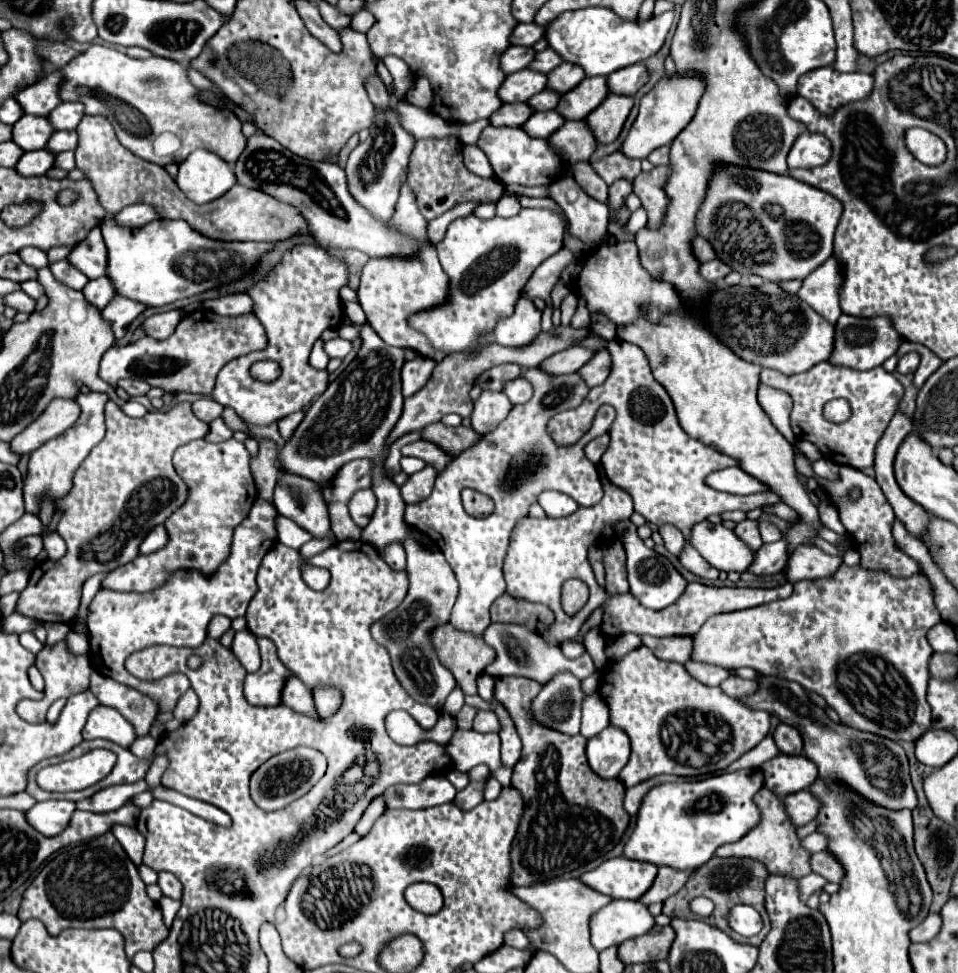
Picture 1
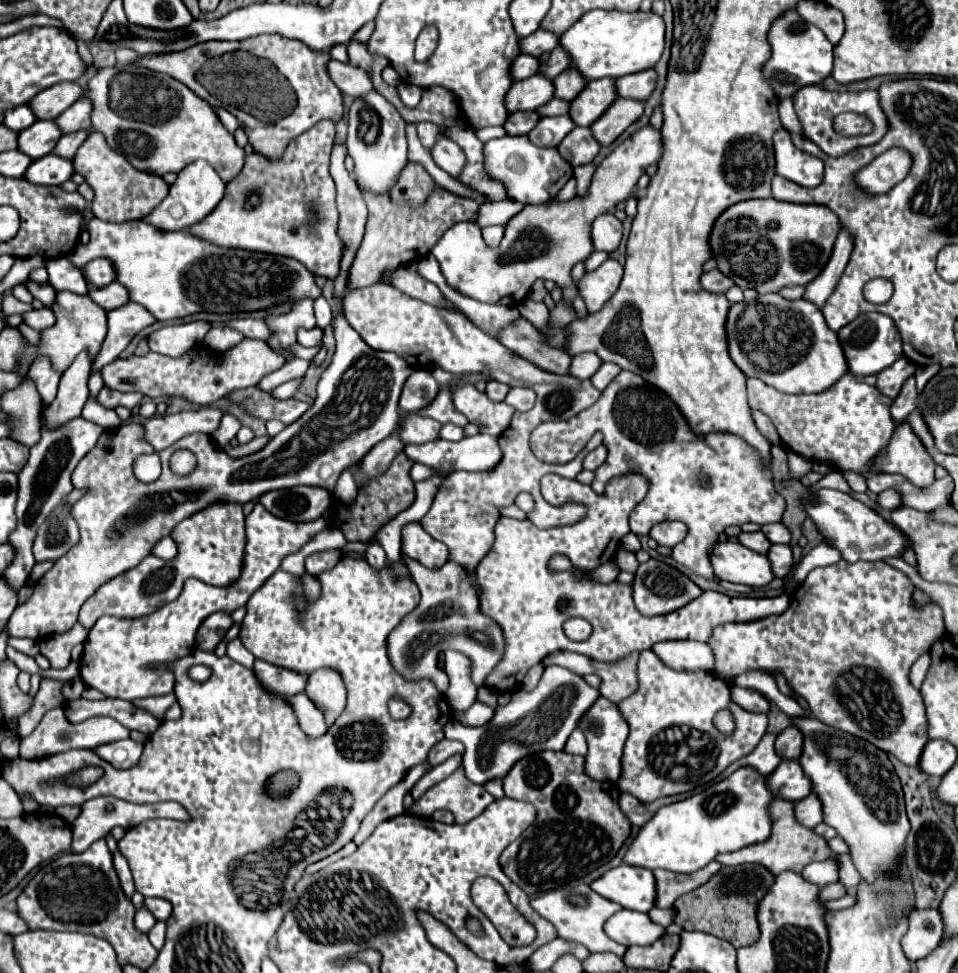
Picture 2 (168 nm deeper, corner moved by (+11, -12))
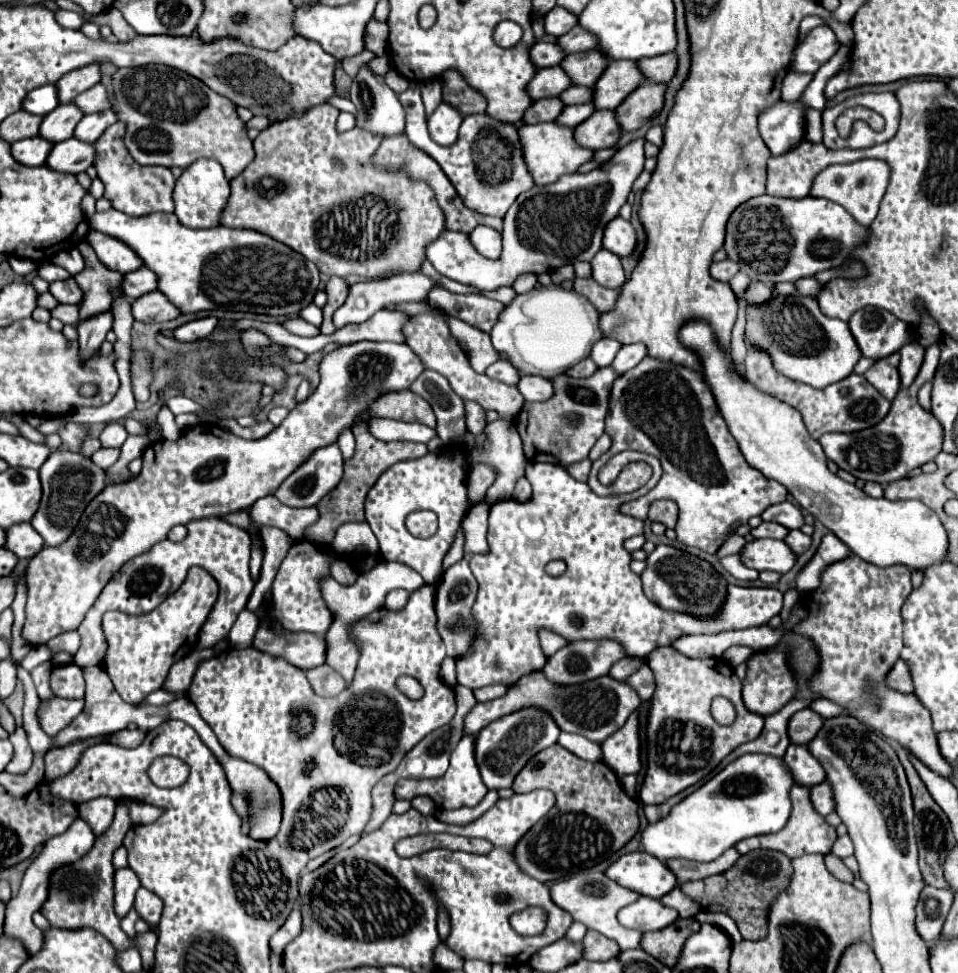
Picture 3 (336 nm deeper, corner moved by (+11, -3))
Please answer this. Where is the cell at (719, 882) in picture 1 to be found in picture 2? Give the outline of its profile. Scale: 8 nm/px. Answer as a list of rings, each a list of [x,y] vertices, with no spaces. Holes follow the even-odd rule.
[[[760,864],[724,866],[704,886],[680,896],[674,902],[674,910],[676,910],[674,922],[680,924],[684,930],[708,932],[722,940],[728,940],[734,948],[750,946],[760,938],[760,930],[756,922],[758,902],[766,896],[772,884],[774,884],[774,874]]]

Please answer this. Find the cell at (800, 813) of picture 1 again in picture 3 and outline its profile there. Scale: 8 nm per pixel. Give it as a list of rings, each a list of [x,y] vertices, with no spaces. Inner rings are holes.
[[[824,781],[816,787],[810,787],[810,801],[814,805],[814,809],[820,813],[820,815],[828,815],[834,811],[834,801],[832,801],[832,791],[830,791],[830,785]]]

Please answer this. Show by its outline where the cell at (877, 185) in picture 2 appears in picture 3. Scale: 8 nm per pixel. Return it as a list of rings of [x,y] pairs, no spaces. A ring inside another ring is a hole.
[[[860,159],[860,161],[848,163],[848,165],[826,167],[814,179],[812,197],[824,197],[824,199],[830,199],[830,201],[842,205],[854,217],[854,221],[868,227],[874,221],[874,217],[878,213],[878,205],[886,193],[890,171],[892,169],[882,159]]]

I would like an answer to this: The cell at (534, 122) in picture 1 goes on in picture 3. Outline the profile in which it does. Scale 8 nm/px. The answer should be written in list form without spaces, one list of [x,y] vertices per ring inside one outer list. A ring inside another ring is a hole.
[[[584,103],[584,105],[570,105],[564,107],[564,111],[560,113],[560,119],[554,123],[564,123],[568,127],[576,127],[578,123],[582,123],[584,119],[588,119],[594,113],[594,105],[592,103]]]

